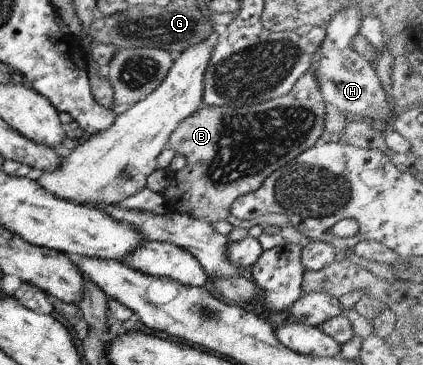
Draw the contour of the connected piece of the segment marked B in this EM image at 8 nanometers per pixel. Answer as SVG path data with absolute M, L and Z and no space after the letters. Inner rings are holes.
M310 70L294 82L288 94L256 105L229 108L202 104L168 136L167 145L182 154L185 162L180 170L171 174L168 186L162 192L167 211L186 214L194 220L204 220L208 225L222 220L234 227L234 218L230 214L232 202L257 190L274 170L314 146L323 131L325 106Z

